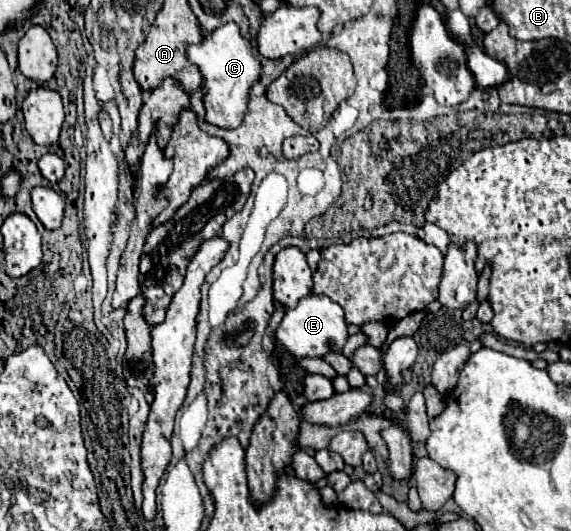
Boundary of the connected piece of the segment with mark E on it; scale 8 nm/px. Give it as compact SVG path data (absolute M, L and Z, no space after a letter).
M311 292L305 298L301 298L295 308L285 310L285 318L277 328L275 336L283 346L287 346L287 350L293 356L305 358L305 356L323 356L327 352L341 352L349 338L349 332L343 308L331 298Z

